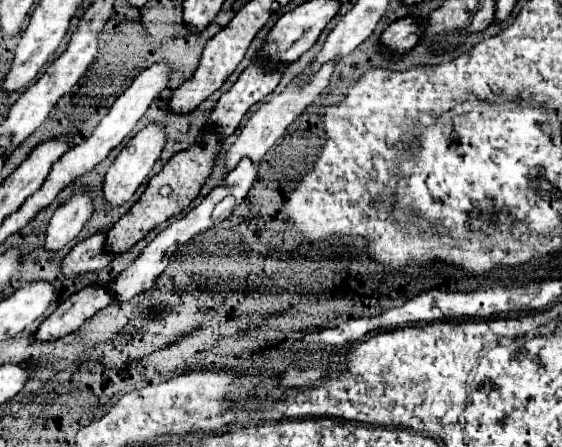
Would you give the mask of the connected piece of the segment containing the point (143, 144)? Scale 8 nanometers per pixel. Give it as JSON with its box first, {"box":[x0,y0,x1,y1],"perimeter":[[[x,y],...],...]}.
{"box":[104,123,166,207],"perimeter":[[[148,123],[140,133],[136,133],[124,145],[124,149],[118,153],[116,161],[112,163],[112,167],[108,169],[106,179],[104,179],[104,197],[106,197],[110,207],[122,205],[130,199],[130,195],[140,187],[140,183],[150,173],[152,165],[158,161],[164,145],[166,145],[166,125],[164,123]]]}

